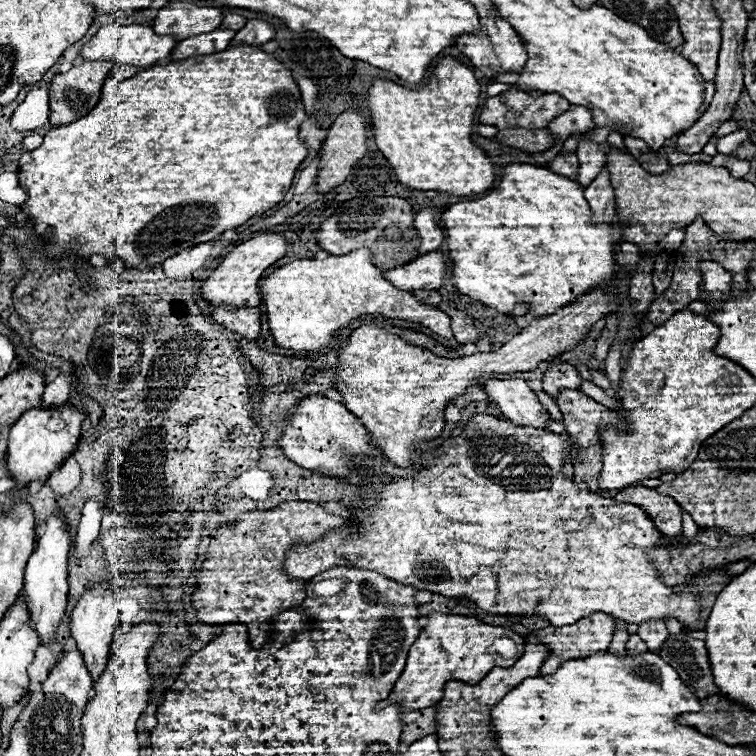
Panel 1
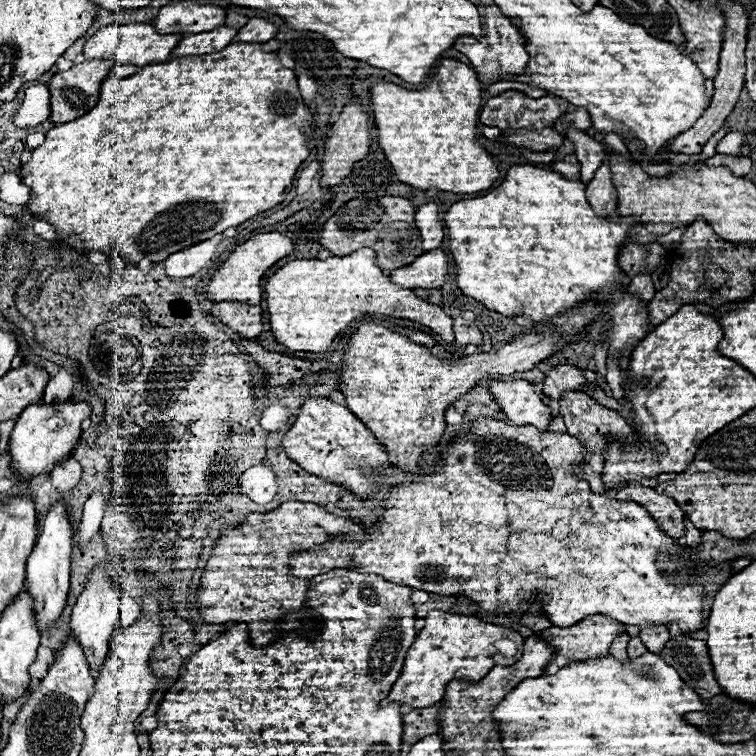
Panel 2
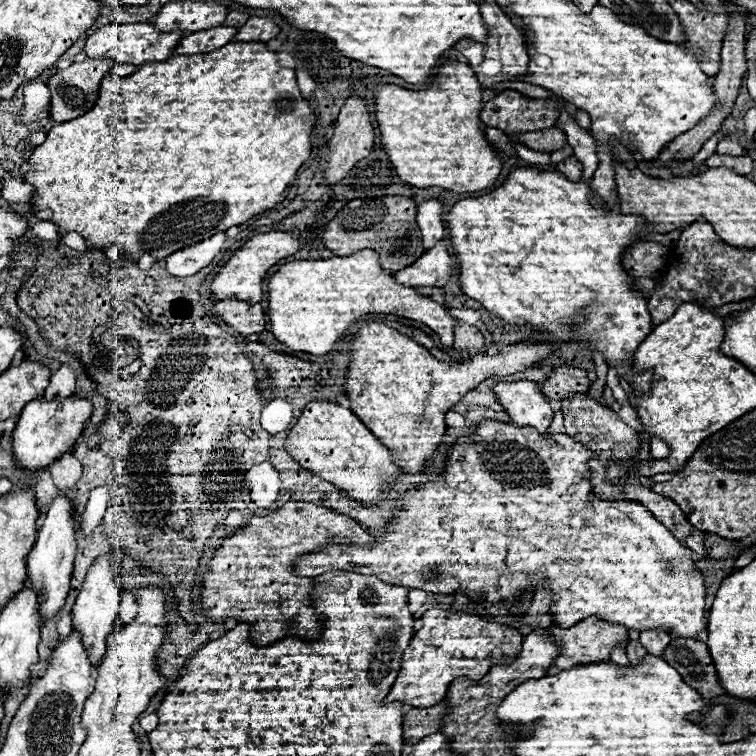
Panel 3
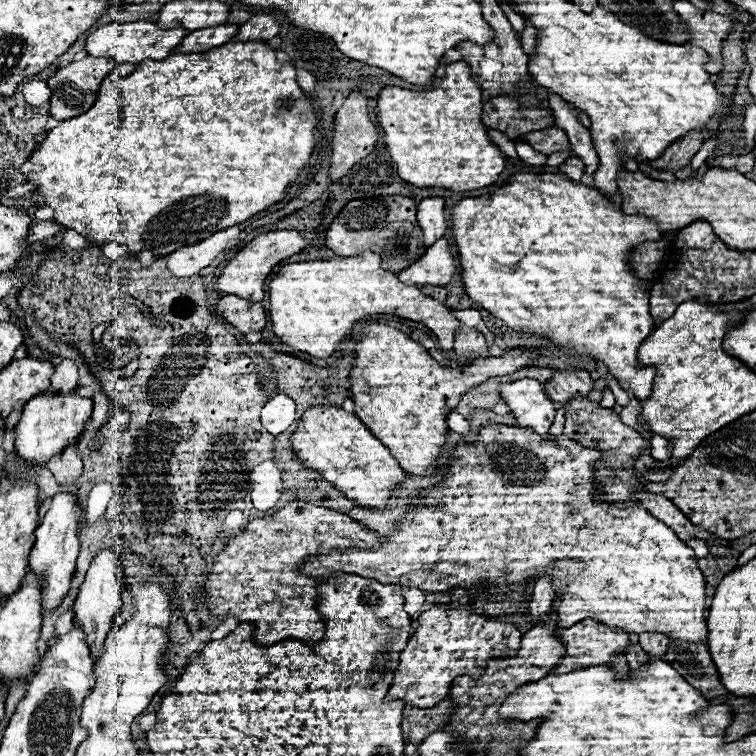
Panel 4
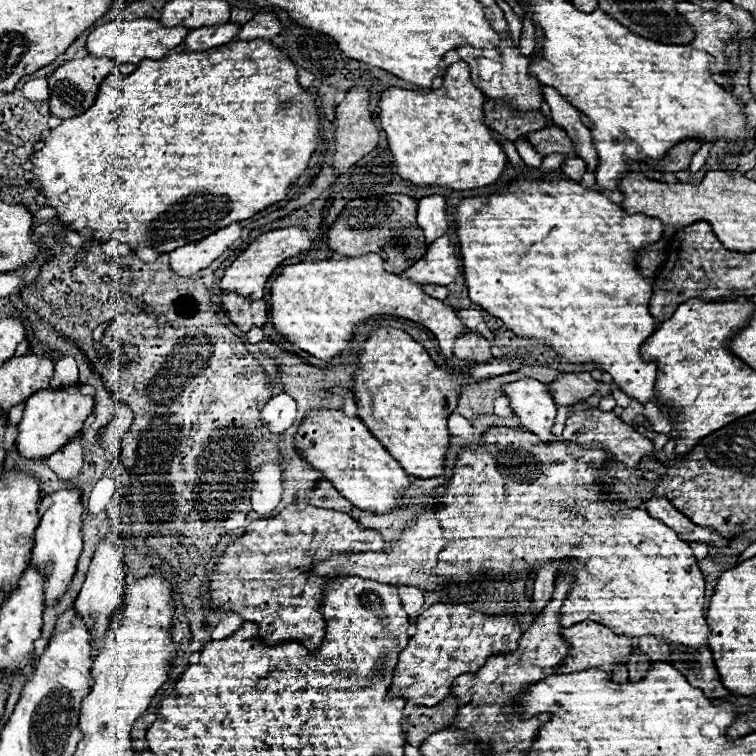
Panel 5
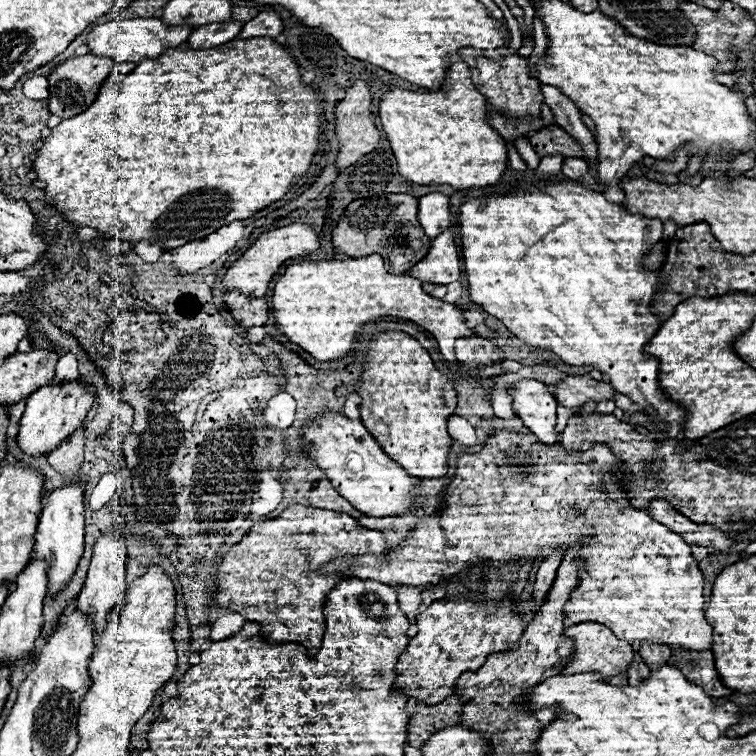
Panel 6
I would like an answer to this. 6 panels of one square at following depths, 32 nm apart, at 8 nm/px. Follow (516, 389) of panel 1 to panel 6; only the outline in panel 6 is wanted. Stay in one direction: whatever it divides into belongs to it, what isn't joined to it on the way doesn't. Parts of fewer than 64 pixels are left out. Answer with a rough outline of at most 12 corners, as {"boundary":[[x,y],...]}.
{"boundary":[[538,380],[512,386],[512,408],[544,444],[556,444],[556,400]]}

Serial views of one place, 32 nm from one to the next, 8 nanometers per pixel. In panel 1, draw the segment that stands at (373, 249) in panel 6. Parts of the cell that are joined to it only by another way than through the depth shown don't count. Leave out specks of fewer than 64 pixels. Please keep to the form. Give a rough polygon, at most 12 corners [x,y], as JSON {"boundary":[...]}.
{"boundary":[[402,198],[342,202],[320,224],[332,256],[372,252],[380,270],[418,258]]}

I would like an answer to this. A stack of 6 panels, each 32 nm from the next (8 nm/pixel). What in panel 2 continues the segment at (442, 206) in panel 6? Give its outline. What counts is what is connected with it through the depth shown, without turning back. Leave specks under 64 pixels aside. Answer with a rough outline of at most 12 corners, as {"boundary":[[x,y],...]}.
{"boundary":[[426,204],[416,212],[422,250],[436,250],[444,240],[440,210]]}

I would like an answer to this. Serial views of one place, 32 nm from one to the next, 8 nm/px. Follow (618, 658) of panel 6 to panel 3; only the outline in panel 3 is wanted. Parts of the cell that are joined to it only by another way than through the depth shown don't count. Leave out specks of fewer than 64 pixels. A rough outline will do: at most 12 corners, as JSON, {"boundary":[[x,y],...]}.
{"boundary":[[588,616],[548,634],[574,664],[610,658],[628,636],[620,624]]}

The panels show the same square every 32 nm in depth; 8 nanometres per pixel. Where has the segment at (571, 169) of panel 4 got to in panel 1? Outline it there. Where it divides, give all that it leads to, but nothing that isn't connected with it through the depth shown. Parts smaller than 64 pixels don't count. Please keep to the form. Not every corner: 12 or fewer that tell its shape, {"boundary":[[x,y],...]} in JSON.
{"boundary":[[576,152],[558,154],[550,160],[550,170],[574,180]]}

